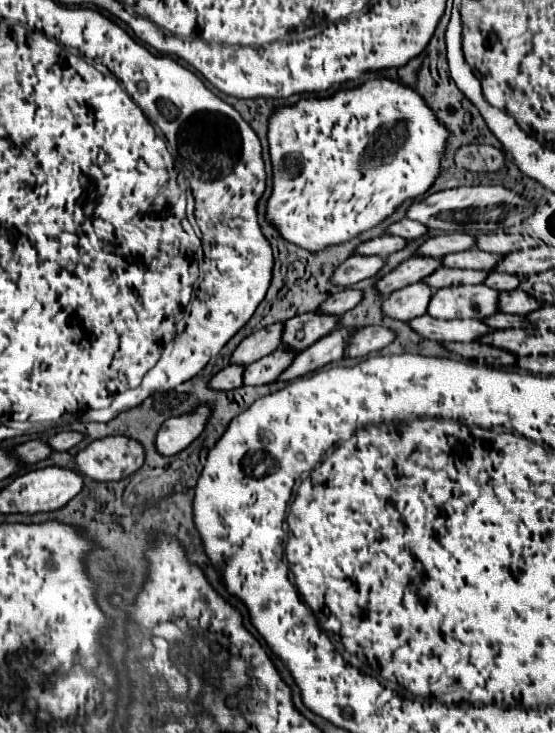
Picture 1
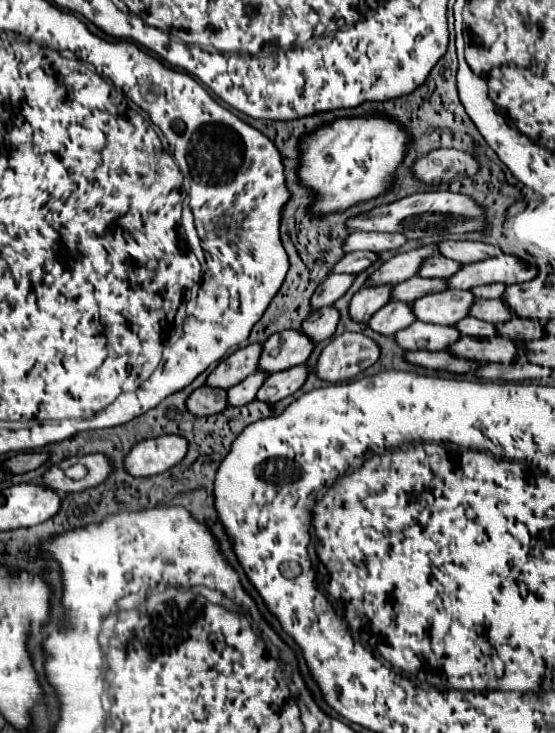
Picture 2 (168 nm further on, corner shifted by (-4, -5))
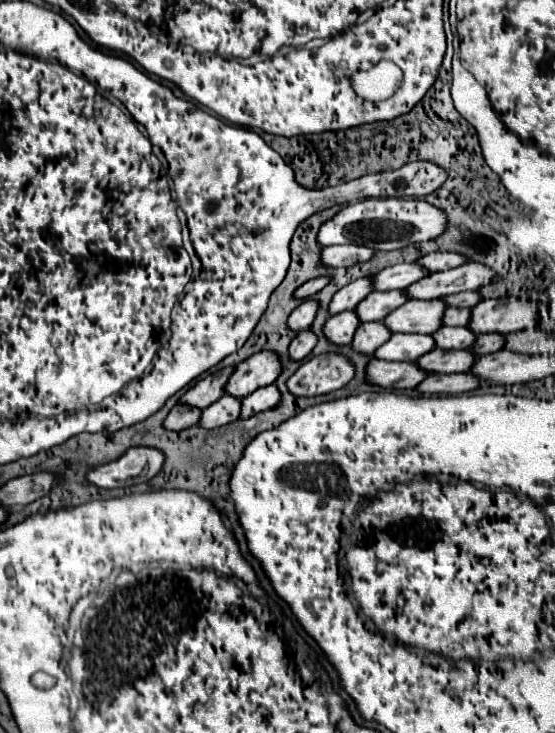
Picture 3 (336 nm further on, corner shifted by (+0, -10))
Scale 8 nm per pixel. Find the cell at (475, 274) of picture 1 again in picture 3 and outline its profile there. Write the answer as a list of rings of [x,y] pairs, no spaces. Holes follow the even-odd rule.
[[[387,290],[387,292],[371,292],[359,306],[357,306],[357,316],[361,322],[377,322],[385,320],[389,312],[405,304],[409,296],[403,290]]]

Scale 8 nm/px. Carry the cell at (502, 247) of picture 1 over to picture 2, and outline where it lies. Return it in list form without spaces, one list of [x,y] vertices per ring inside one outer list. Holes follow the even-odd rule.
[[[441,241],[439,253],[447,259],[453,259],[457,263],[475,263],[489,257],[499,255],[501,251],[493,245],[479,243],[479,241]]]

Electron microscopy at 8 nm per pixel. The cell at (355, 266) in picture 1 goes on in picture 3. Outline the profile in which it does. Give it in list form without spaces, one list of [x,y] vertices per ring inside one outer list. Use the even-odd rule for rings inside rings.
[[[307,298],[301,302],[301,306],[297,306],[291,316],[289,316],[289,326],[295,330],[295,332],[301,332],[303,328],[309,328],[313,324],[317,316],[317,302],[313,298]]]

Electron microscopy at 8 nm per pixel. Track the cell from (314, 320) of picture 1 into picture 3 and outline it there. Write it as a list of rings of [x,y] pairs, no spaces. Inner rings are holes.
[[[257,352],[235,366],[235,374],[227,382],[227,394],[245,398],[261,386],[273,384],[281,374],[281,360],[275,352]]]

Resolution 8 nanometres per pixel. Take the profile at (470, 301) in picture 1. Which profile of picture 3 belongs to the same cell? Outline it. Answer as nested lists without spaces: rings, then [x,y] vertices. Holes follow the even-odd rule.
[[[409,300],[391,312],[383,322],[391,332],[419,332],[419,334],[435,334],[443,326],[443,314],[447,304],[437,300]]]

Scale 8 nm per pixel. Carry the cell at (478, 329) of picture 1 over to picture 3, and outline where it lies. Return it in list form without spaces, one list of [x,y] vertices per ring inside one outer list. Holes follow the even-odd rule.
[[[393,334],[379,350],[375,350],[375,358],[381,360],[407,360],[415,362],[423,354],[435,348],[435,340],[429,334]]]

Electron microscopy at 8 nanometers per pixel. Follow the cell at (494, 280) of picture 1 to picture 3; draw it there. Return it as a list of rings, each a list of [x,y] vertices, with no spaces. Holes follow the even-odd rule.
[[[459,292],[455,296],[447,296],[443,298],[447,302],[447,306],[457,306],[457,308],[473,308],[475,304],[479,304],[483,298],[479,292]]]

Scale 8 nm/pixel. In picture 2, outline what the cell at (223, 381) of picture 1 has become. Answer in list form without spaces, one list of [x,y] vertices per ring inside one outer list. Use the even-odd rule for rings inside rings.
[[[199,387],[187,397],[187,409],[193,411],[193,415],[211,415],[225,409],[225,391],[223,389],[211,389],[211,387]]]

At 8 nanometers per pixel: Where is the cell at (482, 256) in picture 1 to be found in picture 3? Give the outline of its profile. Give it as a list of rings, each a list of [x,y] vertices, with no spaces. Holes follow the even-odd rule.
[[[395,264],[389,266],[375,276],[375,290],[403,290],[415,282],[419,282],[423,276],[431,274],[425,266],[421,264]]]

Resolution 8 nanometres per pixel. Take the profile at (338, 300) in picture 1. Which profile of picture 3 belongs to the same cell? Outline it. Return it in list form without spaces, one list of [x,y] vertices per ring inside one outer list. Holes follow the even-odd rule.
[[[307,328],[303,332],[297,332],[297,336],[293,338],[293,342],[289,346],[289,354],[293,360],[303,360],[305,356],[311,354],[315,344],[317,344],[317,334],[311,332],[311,328]]]

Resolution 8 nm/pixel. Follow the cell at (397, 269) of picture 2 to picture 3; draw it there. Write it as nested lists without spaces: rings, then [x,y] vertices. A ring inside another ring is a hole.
[[[365,276],[365,278],[359,278],[351,284],[347,284],[345,288],[341,288],[331,304],[329,304],[329,314],[339,314],[343,310],[353,310],[365,296],[369,296],[375,288],[375,276]]]

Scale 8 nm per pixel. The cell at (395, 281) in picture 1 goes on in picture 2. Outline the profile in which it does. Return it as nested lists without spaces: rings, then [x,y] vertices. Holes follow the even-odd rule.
[[[393,285],[365,287],[357,291],[349,303],[349,317],[357,323],[367,323],[375,311],[379,311],[391,297]]]

